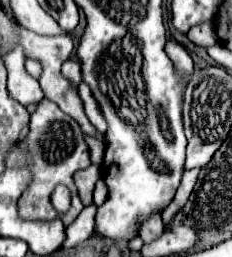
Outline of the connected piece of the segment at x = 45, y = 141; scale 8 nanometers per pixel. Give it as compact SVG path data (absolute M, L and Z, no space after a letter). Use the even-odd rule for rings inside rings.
M41 100L37 110L31 114L25 144L27 144L27 150L31 154L31 162L33 162L33 182L31 182L29 190L19 200L19 216L29 218L29 220L55 220L55 218L59 218L57 210L51 204L51 194L53 194L57 184L63 184L71 190L71 208L62 216L63 224L69 226L83 210L83 202L79 198L73 174L77 170L85 170L91 166L89 146L85 142L85 136L81 134L79 124L71 116L61 112L59 106L45 106L45 100Z

